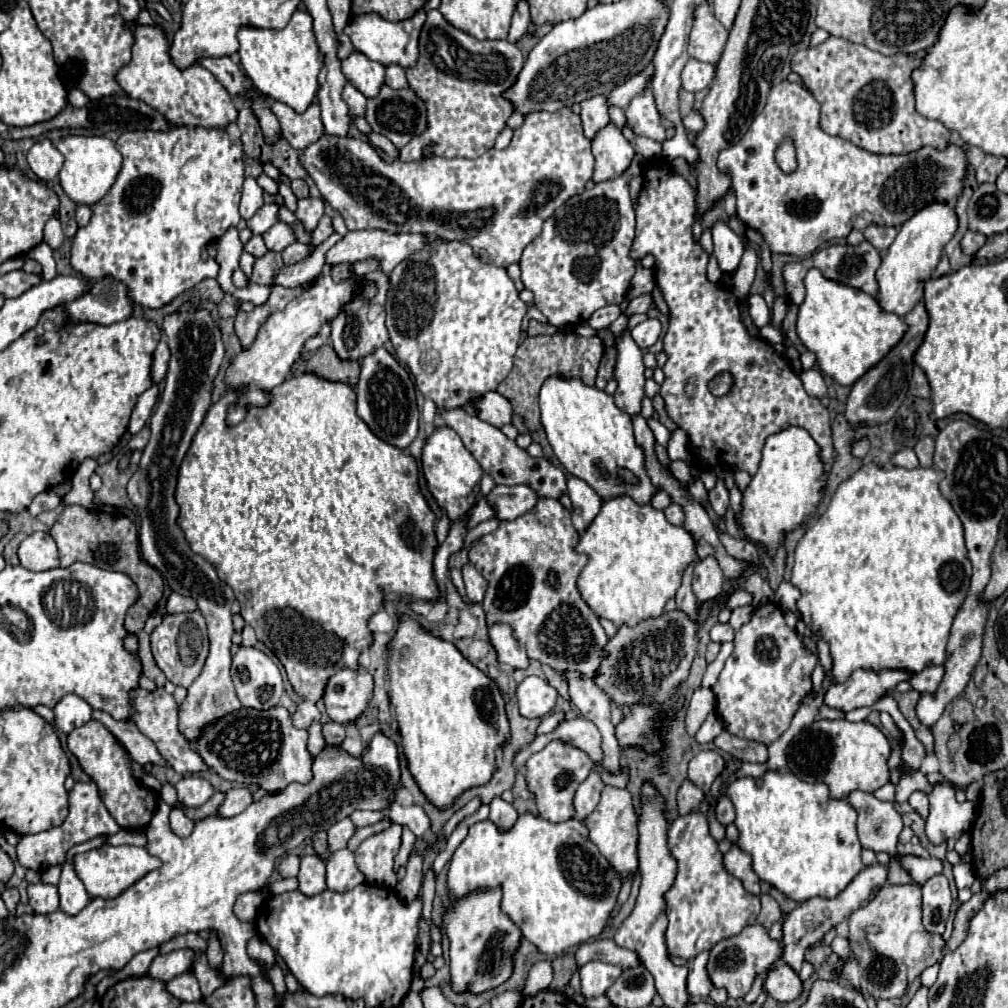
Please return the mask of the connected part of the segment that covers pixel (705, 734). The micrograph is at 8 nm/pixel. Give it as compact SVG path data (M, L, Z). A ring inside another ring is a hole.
M711 712L707 716L707 720L703 722L703 726L699 728L699 732L695 734L695 738L701 742L701 744L707 744L707 742L713 742L713 738L717 738L717 734L723 732L723 722L721 722L721 716L717 712Z

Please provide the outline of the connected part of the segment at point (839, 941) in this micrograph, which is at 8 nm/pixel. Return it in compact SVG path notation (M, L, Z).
M837 936L837 938L831 942L831 948L833 948L833 952L835 952L841 960L851 958L851 948L849 948L847 938L839 938L839 936Z

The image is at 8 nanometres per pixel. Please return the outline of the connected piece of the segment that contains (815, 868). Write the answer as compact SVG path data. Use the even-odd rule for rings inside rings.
M767 770L761 778L739 778L727 788L729 798L735 804L737 818L735 826L739 830L737 846L753 858L755 874L785 894L785 898L795 902L805 902L809 898L835 898L847 884L863 870L861 844L855 832L857 812L847 800L833 800L829 788L823 782L807 784L787 770Z

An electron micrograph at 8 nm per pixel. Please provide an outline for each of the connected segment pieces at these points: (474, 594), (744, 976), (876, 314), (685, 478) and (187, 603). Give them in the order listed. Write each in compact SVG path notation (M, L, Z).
M465 564L461 568L461 572L463 572L463 582L465 582L467 598L471 602L481 602L483 600L483 592L487 588L487 582L483 580L483 576L471 564Z
M751 924L751 926L745 926L745 930L739 932L737 936L725 938L711 948L707 972L711 976L713 986L723 986L729 998L743 998L749 992L755 976L769 972L773 964L781 960L781 956L783 956L781 940L773 940L765 926Z
M817 268L807 272L805 288L807 294L805 302L799 306L797 336L811 352L817 354L821 372L841 386L855 384L867 370L879 364L907 330L903 318L897 314L891 318L891 314L885 312L873 296L827 280Z
M683 460L671 461L670 471L673 476L682 482L689 482L691 478L690 466Z
M173 592L167 600L167 612L169 614L181 614L181 612L193 612L193 610L197 610L197 602L193 598L187 598L187 596Z

